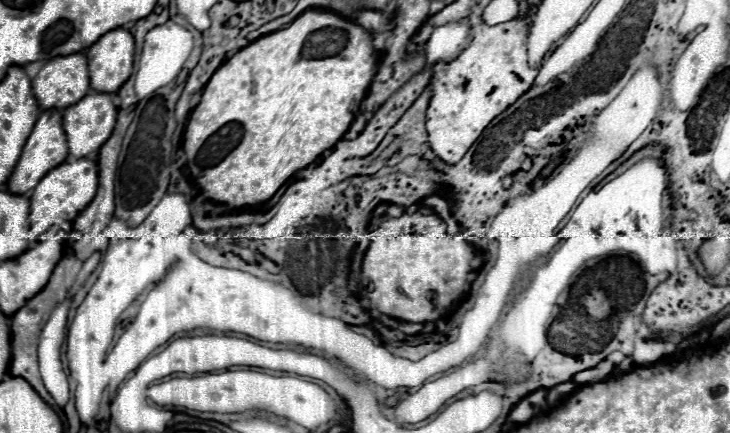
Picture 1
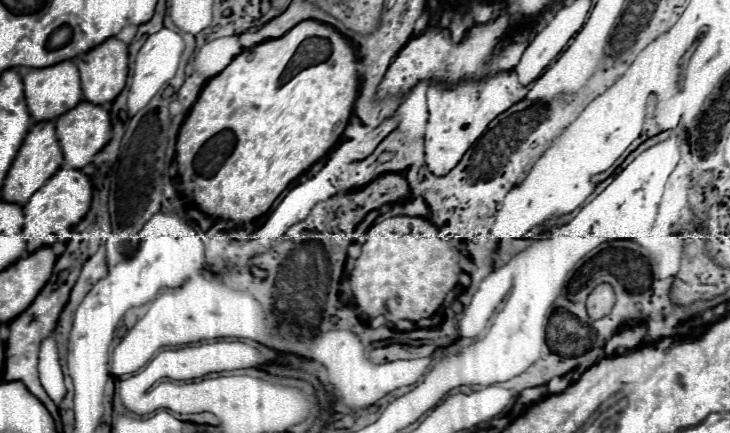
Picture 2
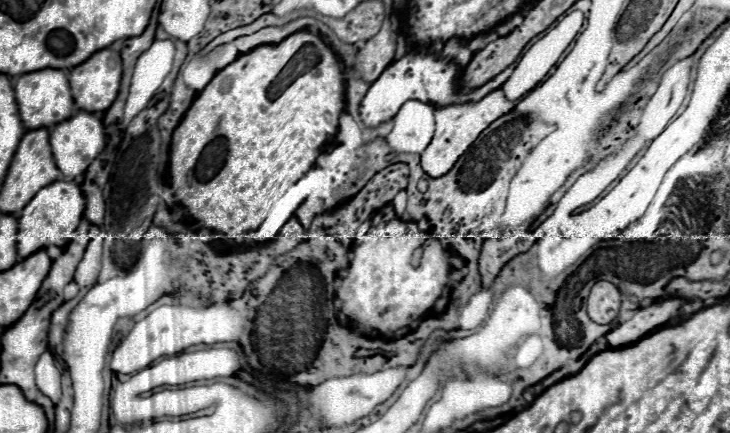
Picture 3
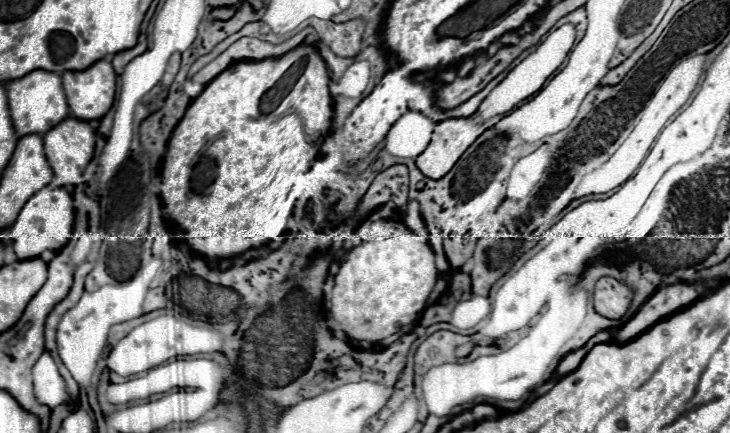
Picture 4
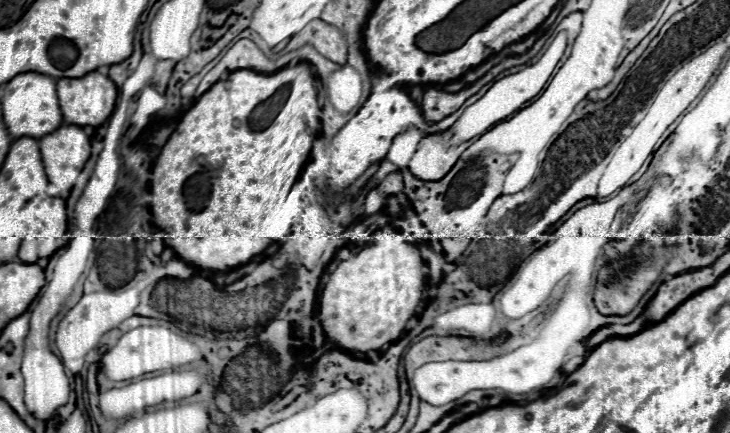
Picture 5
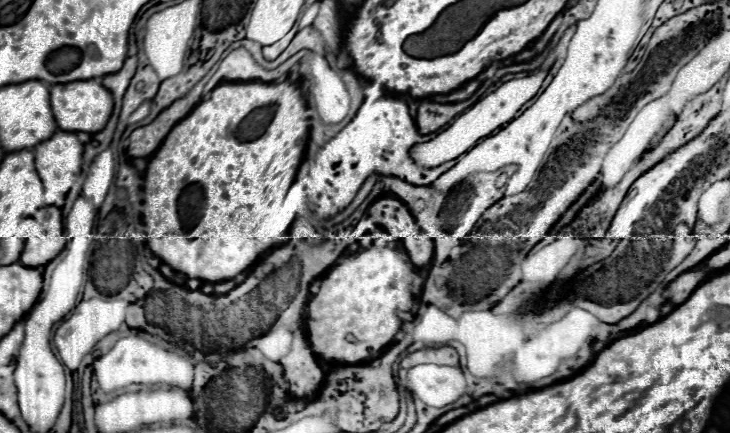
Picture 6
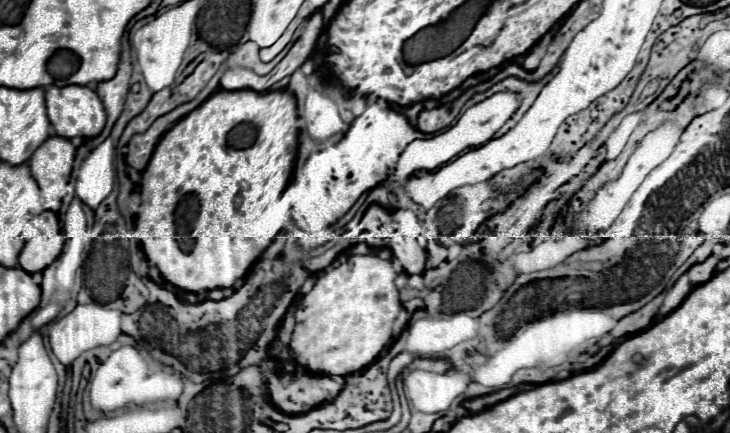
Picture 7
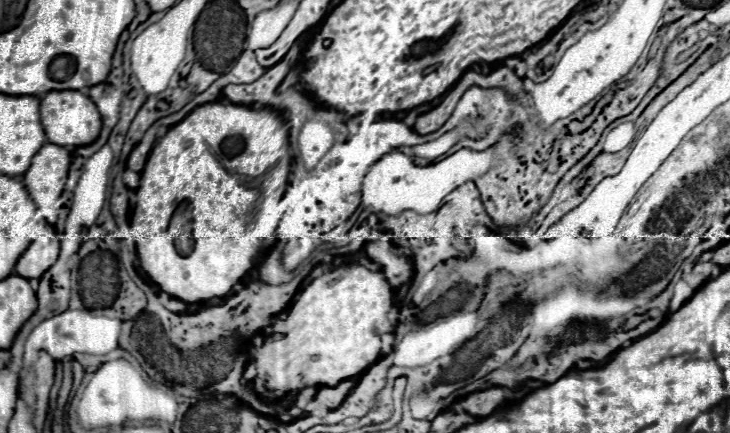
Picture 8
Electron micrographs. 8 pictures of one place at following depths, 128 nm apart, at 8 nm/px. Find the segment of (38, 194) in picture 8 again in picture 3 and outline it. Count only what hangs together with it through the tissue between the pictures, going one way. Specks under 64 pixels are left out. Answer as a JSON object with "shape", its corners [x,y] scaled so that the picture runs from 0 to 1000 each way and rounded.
{"shape":[[[110,254],[101,273],[96,268],[93,277],[68,296],[68,337],[71,337],[71,356],[74,356],[77,383],[85,397],[85,406],[90,416],[101,416],[104,406],[115,402],[118,388],[129,374],[129,365],[140,351],[142,319],[145,319],[145,309],[142,309],[137,268],[126,263],[126,259],[115,259],[115,254]]]}

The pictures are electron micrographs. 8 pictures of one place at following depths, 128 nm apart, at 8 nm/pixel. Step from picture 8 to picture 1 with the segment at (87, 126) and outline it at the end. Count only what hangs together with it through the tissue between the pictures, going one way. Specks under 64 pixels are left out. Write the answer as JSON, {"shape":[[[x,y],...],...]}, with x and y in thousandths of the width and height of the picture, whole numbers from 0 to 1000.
{"shape":[[[170,65],[142,79],[132,102],[118,115],[123,208],[159,212],[181,171],[184,88]]]}

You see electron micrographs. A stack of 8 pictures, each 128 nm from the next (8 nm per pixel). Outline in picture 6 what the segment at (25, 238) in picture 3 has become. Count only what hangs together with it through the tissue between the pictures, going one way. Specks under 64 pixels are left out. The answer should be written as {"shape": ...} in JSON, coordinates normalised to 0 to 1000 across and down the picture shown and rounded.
{"shape":[[[66,476],[66,480],[58,480],[52,485],[49,499],[44,499],[44,527],[41,527],[41,540],[36,550],[36,568],[30,577],[30,610],[33,614],[41,614],[41,619],[49,619],[49,614],[58,614],[58,610],[66,610],[68,600],[74,600],[85,577],[88,577],[88,564],[90,564],[90,545],[88,545],[88,527],[85,527],[85,490],[82,480],[77,476]]]}

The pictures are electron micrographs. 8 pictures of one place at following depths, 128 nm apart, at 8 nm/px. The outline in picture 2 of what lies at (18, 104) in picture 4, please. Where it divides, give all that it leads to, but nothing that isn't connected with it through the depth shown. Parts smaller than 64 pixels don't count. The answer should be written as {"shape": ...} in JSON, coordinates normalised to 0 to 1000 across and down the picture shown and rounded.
{"shape":[[[90,139],[66,157],[49,157],[33,176],[33,222],[38,240],[38,259],[47,273],[47,282],[74,277],[82,263],[99,254],[104,236],[112,236],[112,203],[110,203],[110,171],[107,157]]]}

